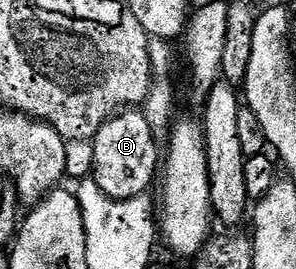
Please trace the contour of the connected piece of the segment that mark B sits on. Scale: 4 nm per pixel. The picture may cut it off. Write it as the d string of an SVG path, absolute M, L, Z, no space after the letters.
M126 108L107 119L91 139L93 161L91 181L108 198L122 202L128 198L139 198L146 193L149 185L154 185L153 165L158 165L159 150L153 143L155 131L149 127L144 113L137 108Z

